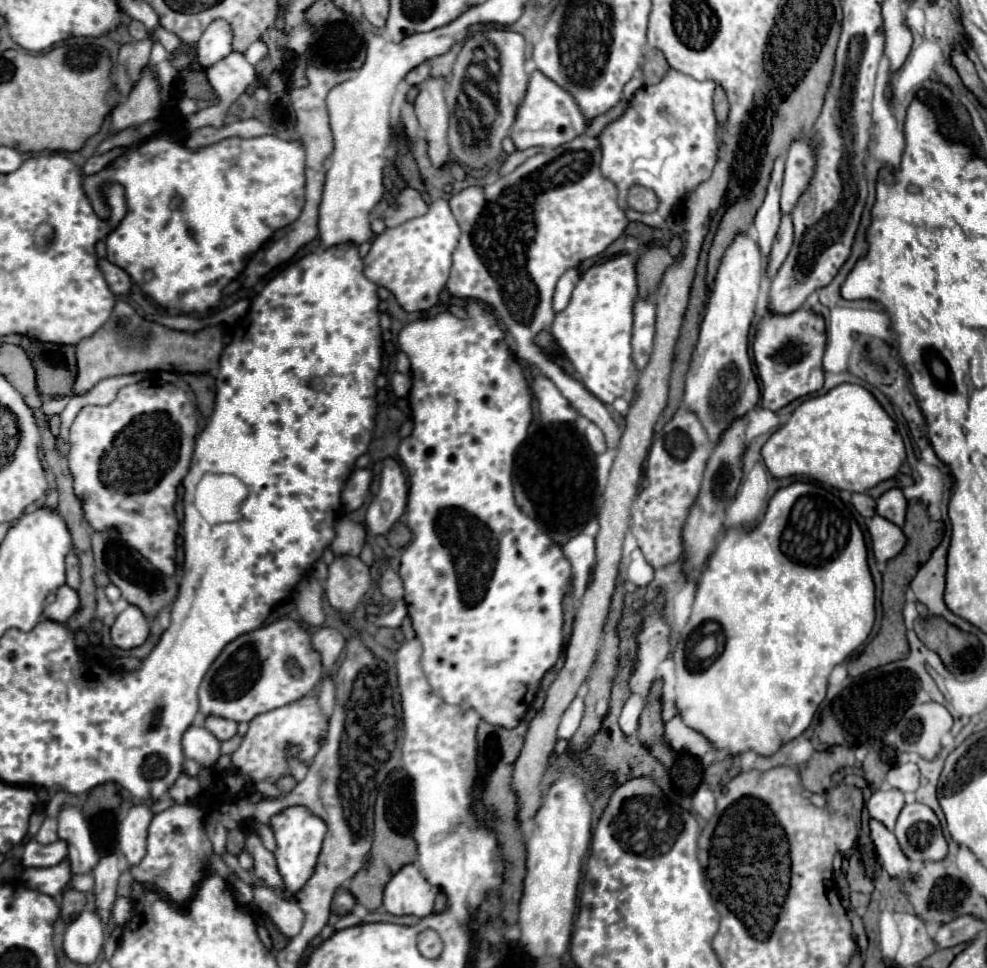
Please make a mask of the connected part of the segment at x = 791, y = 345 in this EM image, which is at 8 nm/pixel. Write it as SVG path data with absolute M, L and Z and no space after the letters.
M800 309L792 315L780 317L766 313L754 337L754 361L762 383L762 407L778 411L798 397L818 391L824 385L822 355L826 345L824 319L814 311Z

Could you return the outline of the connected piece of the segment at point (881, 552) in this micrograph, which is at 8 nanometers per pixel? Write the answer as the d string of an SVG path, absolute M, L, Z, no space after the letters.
M880 515L872 517L868 521L868 531L870 531L870 537L872 537L872 549L874 549L874 557L878 563L882 561L890 561L892 557L896 557L904 545L906 545L906 535L904 531L882 519Z

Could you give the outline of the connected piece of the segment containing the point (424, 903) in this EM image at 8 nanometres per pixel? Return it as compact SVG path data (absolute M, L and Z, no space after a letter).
M406 865L386 885L384 909L392 915L428 917L438 893L440 889L430 885L416 865Z

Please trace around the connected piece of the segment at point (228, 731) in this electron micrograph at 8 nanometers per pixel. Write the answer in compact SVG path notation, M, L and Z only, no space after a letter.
M208 715L204 719L204 727L220 741L226 741L230 739L234 733L236 733L236 727L238 723L236 721L228 721L228 719L222 719L222 717L214 717L214 715Z

